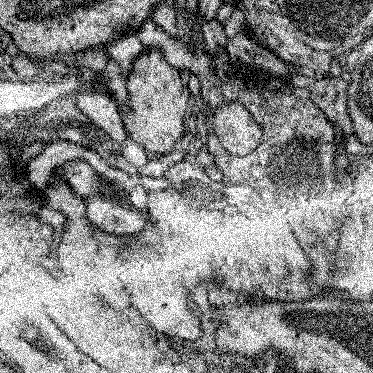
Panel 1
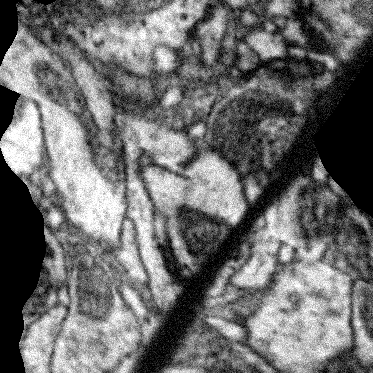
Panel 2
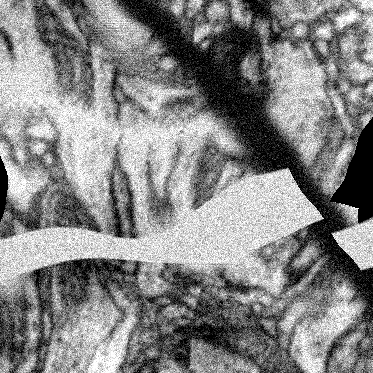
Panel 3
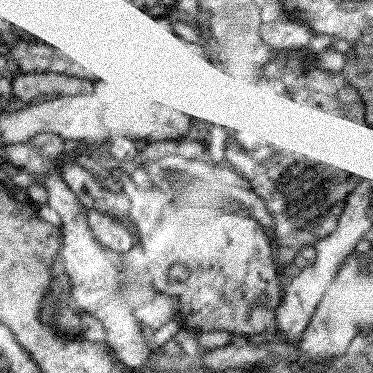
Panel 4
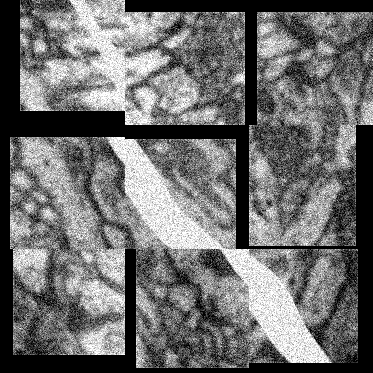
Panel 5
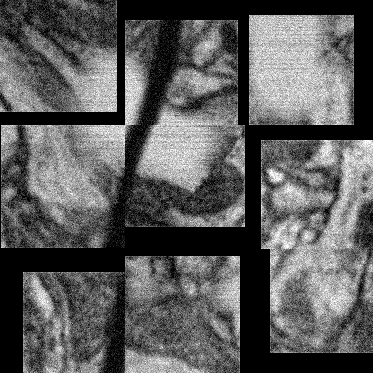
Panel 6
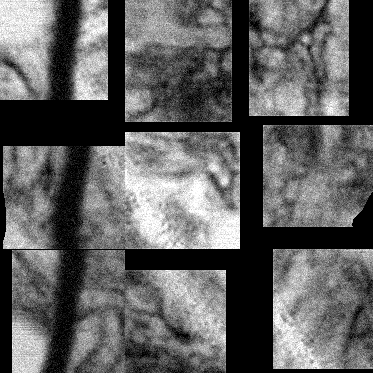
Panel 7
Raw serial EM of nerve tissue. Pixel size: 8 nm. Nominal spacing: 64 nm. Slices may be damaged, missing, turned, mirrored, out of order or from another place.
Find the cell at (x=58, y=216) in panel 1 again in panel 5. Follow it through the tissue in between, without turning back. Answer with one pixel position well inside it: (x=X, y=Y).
(x=48, y=214)

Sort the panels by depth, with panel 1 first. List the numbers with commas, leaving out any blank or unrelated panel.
1, 4, 5, 7, 3, 2, 6

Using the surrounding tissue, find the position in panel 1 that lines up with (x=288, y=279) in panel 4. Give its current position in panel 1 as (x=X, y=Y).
(x=303, y=247)

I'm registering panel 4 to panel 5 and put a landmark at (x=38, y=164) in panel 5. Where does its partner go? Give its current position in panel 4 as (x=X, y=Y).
(x=18, y=163)

